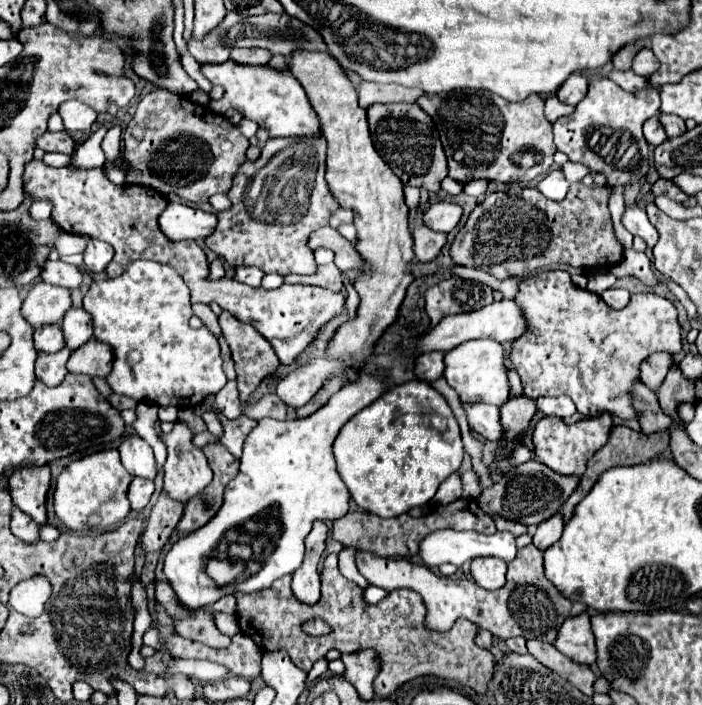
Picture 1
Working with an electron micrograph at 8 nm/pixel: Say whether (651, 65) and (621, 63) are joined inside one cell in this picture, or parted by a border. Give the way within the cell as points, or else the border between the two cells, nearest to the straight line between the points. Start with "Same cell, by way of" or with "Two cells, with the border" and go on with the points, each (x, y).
Two cells, with the border (631, 70), (632, 61), (634, 60), (636, 53), (638, 53), (640, 49), (643, 49), (644, 44)

